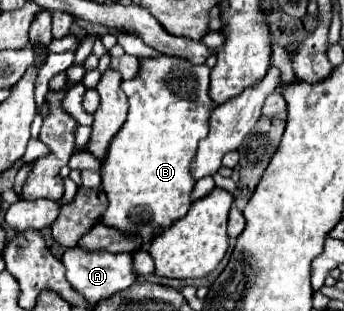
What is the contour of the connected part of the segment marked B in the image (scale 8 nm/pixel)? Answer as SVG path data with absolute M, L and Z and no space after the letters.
M160 55L158 59L142 59L140 75L132 81L122 81L122 91L126 93L130 107L126 123L110 141L100 167L102 191L108 197L108 207L100 219L106 227L114 227L124 235L140 237L142 245L138 249L146 249L156 231L166 229L172 221L184 217L192 203L190 195L194 189L194 177L190 165L194 163L198 143L208 135L208 115L214 109L214 101L208 95L210 71L208 65L194 65L186 59Z

